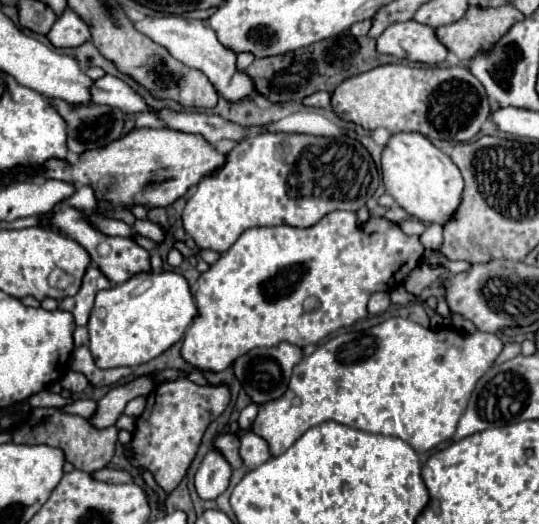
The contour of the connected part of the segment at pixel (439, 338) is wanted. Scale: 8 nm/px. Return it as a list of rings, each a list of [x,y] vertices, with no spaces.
[[[388,318],[364,332],[338,334],[320,344],[310,356],[302,358],[302,362],[294,366],[288,390],[280,398],[260,406],[252,432],[260,434],[260,438],[268,442],[270,454],[284,454],[284,450],[288,450],[300,434],[304,434],[304,430],[320,422],[334,420],[356,430],[396,436],[410,444],[416,452],[426,452],[454,436],[476,382],[492,366],[500,352],[502,342],[496,334],[474,332],[464,336],[454,328],[430,330],[406,318]]]

